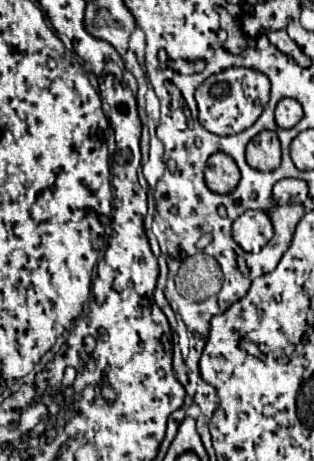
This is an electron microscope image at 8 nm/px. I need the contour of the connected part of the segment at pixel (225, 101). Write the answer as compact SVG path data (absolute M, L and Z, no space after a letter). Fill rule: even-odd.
M229 67L207 77L195 91L199 105L199 123L215 135L235 135L251 127L269 101L269 79L247 67Z

